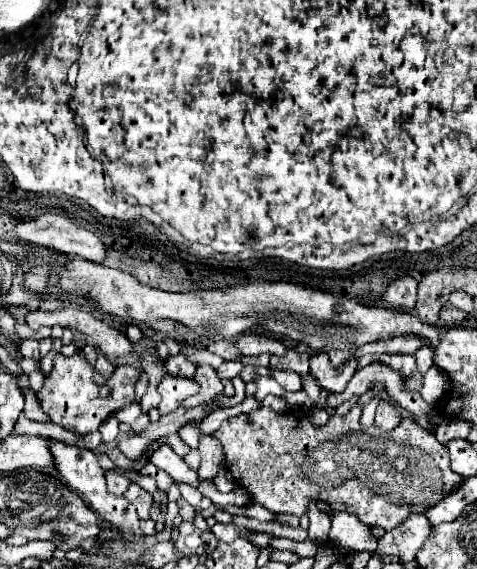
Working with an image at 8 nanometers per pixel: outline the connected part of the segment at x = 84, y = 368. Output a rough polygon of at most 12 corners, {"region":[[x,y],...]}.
{"region":[[83,352],[57,354],[37,392],[51,422],[77,434],[135,402],[141,370],[93,382]]}

